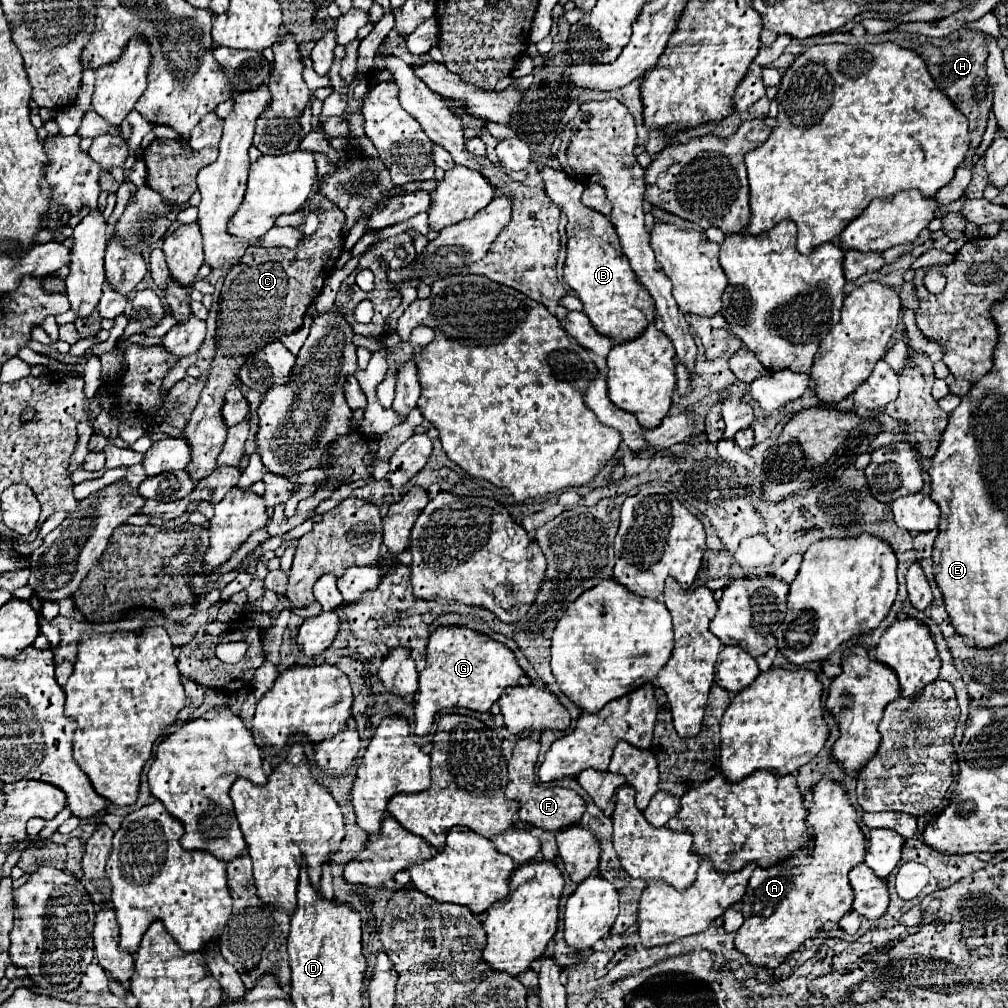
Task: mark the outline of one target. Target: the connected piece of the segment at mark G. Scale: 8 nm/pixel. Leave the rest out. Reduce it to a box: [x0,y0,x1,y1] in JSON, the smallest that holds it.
[414,626,524,736]

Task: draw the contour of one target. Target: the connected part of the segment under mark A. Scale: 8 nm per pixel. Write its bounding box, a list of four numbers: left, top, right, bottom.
[736,776,866,968]

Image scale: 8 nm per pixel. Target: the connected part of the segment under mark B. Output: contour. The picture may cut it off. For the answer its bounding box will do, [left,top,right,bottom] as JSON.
[540,166,654,344]

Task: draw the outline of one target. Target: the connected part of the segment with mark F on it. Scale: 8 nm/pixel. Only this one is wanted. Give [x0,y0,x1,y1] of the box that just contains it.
[506,736,586,830]

